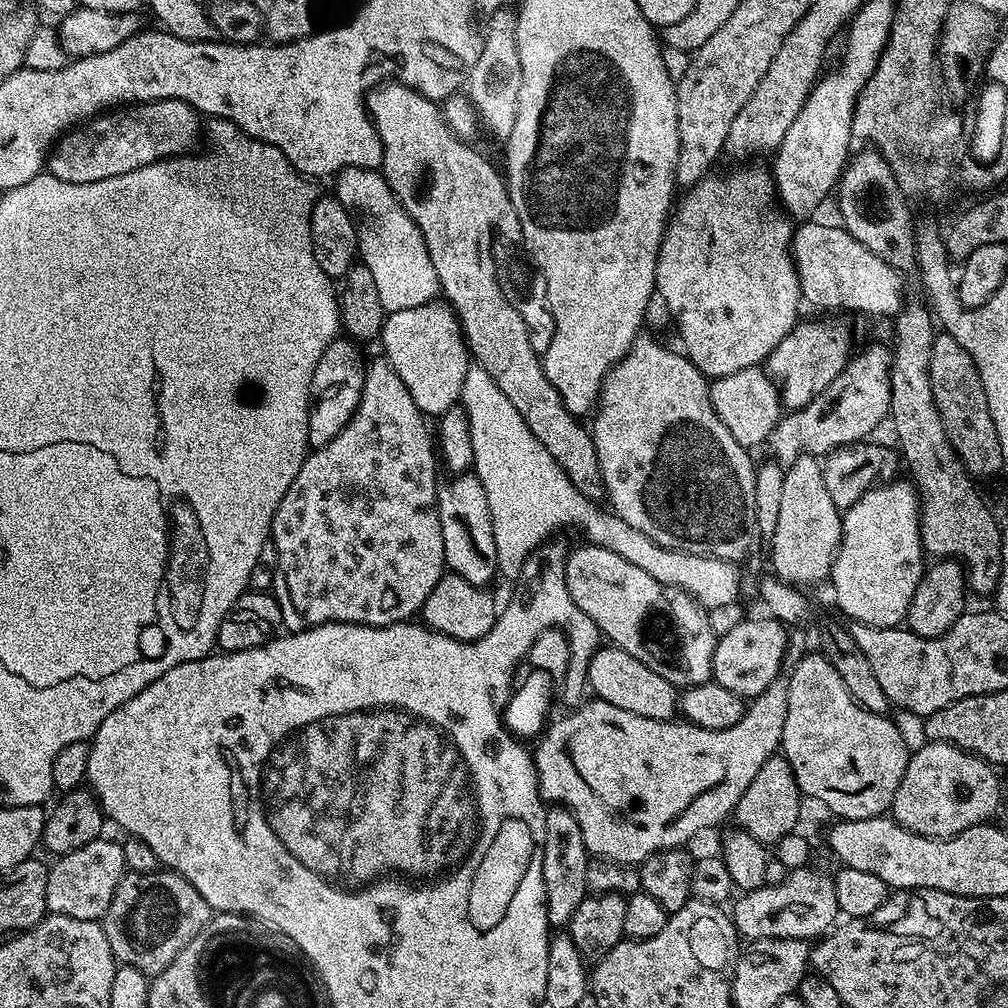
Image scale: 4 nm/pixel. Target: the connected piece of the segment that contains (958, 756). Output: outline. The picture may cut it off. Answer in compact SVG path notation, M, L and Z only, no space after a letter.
M925 742L909 755L906 774L902 774L902 782L898 782L898 790L892 799L892 807L890 809L891 819L895 820L897 824L902 825L906 830L910 830L914 834L922 834L923 836L930 836L933 838L953 836L975 824L991 821L993 819L992 815L1000 808L1000 776L996 772L999 771L997 771L993 765L989 764L988 761L983 760L980 756L973 756L970 752L964 752L958 746L954 746L953 744Z

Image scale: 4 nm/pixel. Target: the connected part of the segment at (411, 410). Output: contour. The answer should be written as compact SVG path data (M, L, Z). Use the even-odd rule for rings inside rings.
M383 354L377 360L369 359L364 370L362 398L350 418L350 422L326 446L309 451L304 457L298 474L294 474L294 482L290 482L290 490L282 498L278 510L272 519L270 548L276 551L276 583L274 595L282 610L282 622L288 632L301 632L319 624L369 624L375 628L403 624L411 621L412 616L421 611L430 598L430 590L438 586L441 576L445 575L444 547L442 546L442 526L436 509L436 468L438 469L438 452L434 447L434 436L428 432L429 421L423 412L418 410L414 398L410 398L410 390L406 390L406 382L398 378L398 374L388 364Z

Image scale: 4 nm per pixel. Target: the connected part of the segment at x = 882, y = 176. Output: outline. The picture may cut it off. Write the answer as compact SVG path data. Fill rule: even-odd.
M875 150L864 151L868 152L856 152L847 161L847 167L840 176L839 223L851 236L858 238L866 250L878 254L882 262L901 274L908 274L908 271L911 273L916 266L916 224L908 209L909 201L898 186L886 158Z

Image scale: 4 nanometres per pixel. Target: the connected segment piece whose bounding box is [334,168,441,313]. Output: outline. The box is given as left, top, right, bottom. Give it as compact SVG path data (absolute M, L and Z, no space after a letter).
M343 168L336 173L334 183L336 199L362 221L358 228L358 260L370 270L378 285L378 298L382 298L385 313L414 310L414 306L437 299L441 295L440 283L438 274L434 274L422 230L418 230L414 218L406 214L383 175L374 168Z

